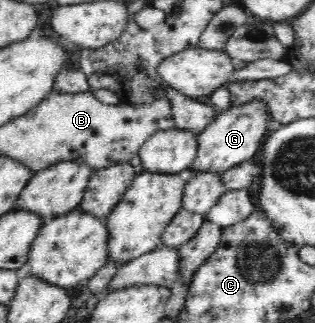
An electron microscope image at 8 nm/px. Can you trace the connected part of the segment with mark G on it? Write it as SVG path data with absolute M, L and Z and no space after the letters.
M260 100L242 106L230 106L226 110L216 110L212 123L197 135L197 154L185 176L208 171L223 174L243 161L259 155L262 142L269 133L268 122L272 120L267 110L266 104Z

